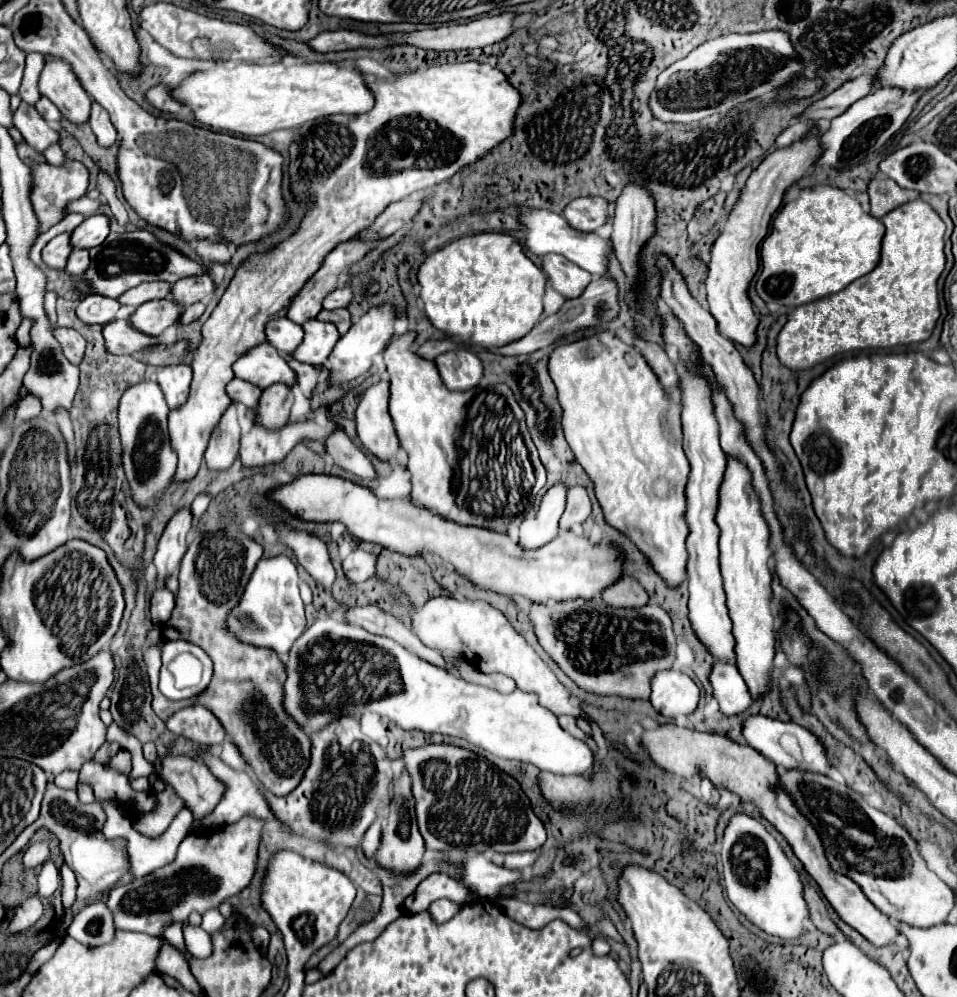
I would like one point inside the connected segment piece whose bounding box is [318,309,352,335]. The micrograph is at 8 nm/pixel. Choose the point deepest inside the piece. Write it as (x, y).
(341, 317)

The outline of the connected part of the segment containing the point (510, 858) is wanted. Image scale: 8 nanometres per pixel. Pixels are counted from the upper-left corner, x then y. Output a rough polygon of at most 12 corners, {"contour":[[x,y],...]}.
{"contour":[[538,851],[496,853],[494,863],[506,869],[528,869]]}

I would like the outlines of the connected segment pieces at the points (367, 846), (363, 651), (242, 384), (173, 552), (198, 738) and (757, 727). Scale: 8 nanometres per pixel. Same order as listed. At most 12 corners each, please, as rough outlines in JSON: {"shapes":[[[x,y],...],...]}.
{"shapes":[[[382,817],[368,827],[362,849],[374,857],[382,837]],[[316,619],[284,707],[308,733],[366,703],[540,771],[592,749],[520,689],[502,695],[392,639]],[[232,379],[226,393],[232,401],[244,403],[248,409],[258,405],[262,389]],[[190,507],[168,521],[154,555],[158,585],[176,573],[192,529]],[[202,705],[176,711],[166,727],[198,745],[220,745],[224,727]],[[766,715],[742,723],[752,749],[776,767],[826,773],[808,729]]]}

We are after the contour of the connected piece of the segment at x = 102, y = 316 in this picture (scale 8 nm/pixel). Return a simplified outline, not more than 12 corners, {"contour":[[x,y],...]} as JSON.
{"contour":[[88,295],[76,315],[88,325],[106,325],[120,303],[110,297]]}

